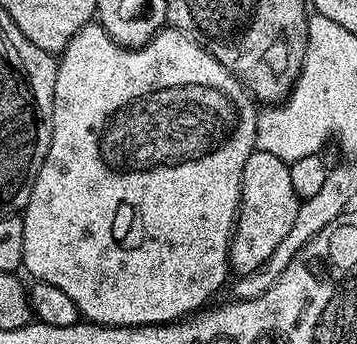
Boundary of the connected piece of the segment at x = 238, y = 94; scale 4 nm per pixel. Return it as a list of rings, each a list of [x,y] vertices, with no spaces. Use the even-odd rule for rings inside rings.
[[[100,22],[88,23],[60,52],[57,59],[57,72],[55,73],[55,101],[53,102],[53,136],[51,145],[47,149],[47,157],[39,169],[39,177],[35,177],[35,185],[31,189],[31,197],[27,201],[24,212],[21,215],[23,221],[23,261],[21,262],[26,276],[34,275],[32,278],[39,283],[55,285],[75,301],[79,309],[81,319],[90,323],[100,323],[102,327],[149,327],[153,323],[176,323],[194,313],[200,312],[210,302],[209,298],[225,283],[225,278],[231,275],[229,265],[229,245],[233,241],[233,228],[237,225],[237,211],[241,207],[241,182],[243,181],[243,165],[247,165],[247,157],[257,145],[257,117],[259,114],[258,104],[252,94],[247,90],[244,83],[237,80],[232,71],[225,68],[223,64],[206,47],[201,47],[187,33],[176,31],[174,27],[166,26],[157,32],[152,39],[148,39],[141,47],[124,47],[117,43],[107,33],[107,29],[101,27]]]

